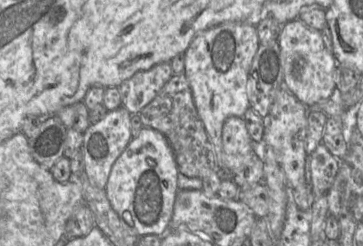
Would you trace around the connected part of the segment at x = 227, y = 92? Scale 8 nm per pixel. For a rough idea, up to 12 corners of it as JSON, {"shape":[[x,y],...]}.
{"shape":[[256,25],[198,33],[184,76],[224,168],[224,122],[250,108]]}

